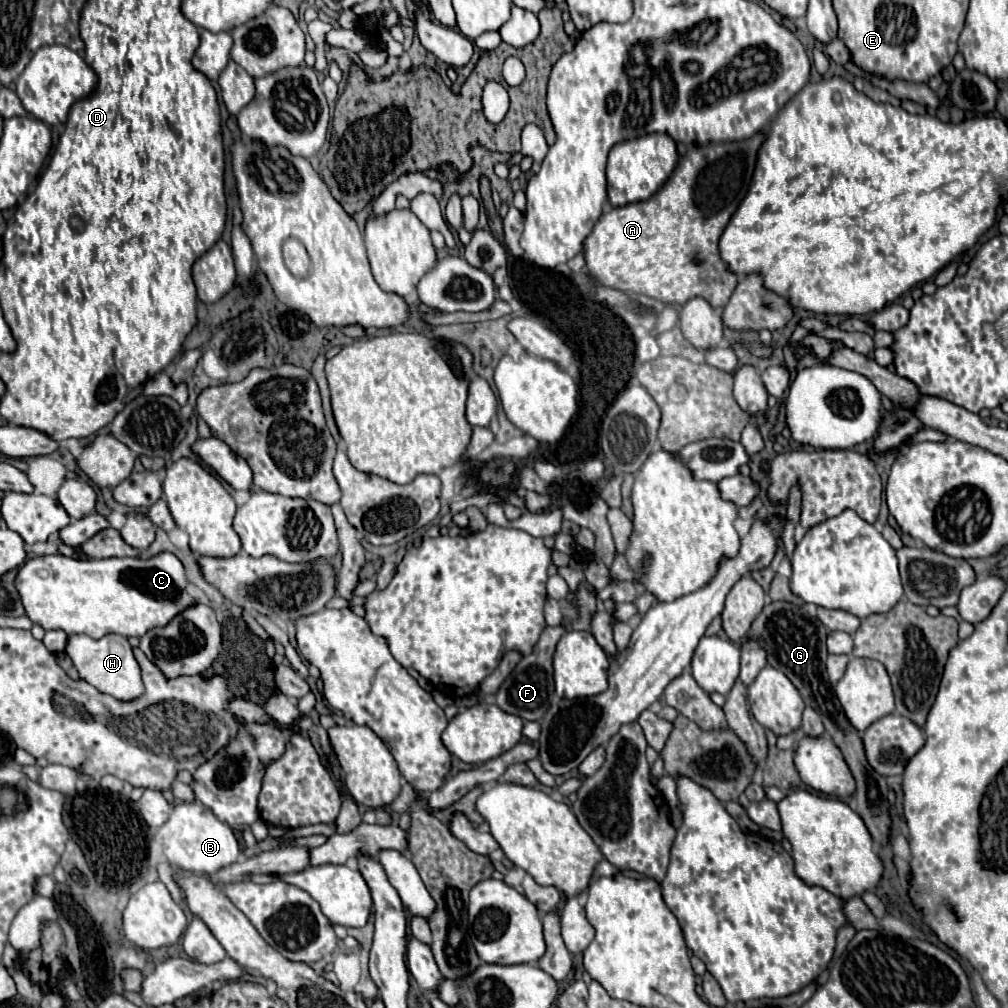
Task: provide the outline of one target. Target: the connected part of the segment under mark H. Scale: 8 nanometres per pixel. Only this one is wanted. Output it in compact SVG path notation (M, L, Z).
M107 634L99 640L91 638L91 636L69 636L67 642L67 654L71 656L75 668L79 670L79 676L87 682L91 682L99 692L111 694L115 698L121 700L131 700L131 698L139 698L139 694L143 694L143 682L141 682L141 670L139 664L133 656L133 650L127 642L125 636L121 634Z

